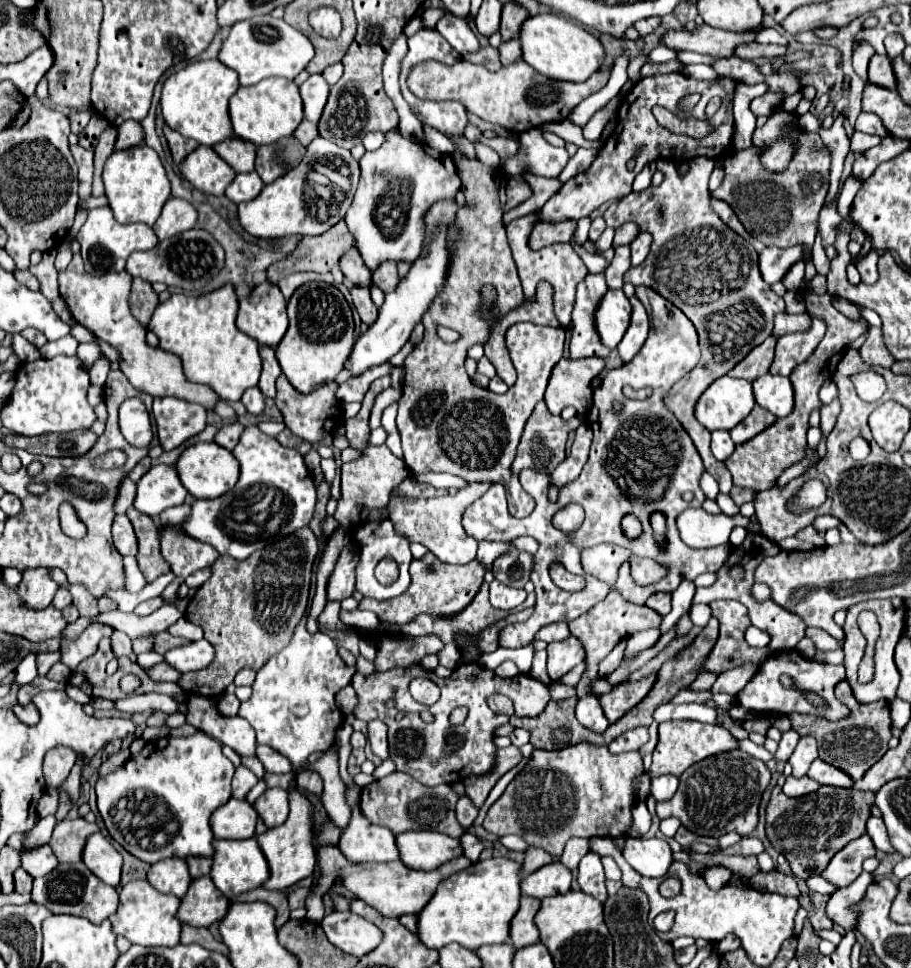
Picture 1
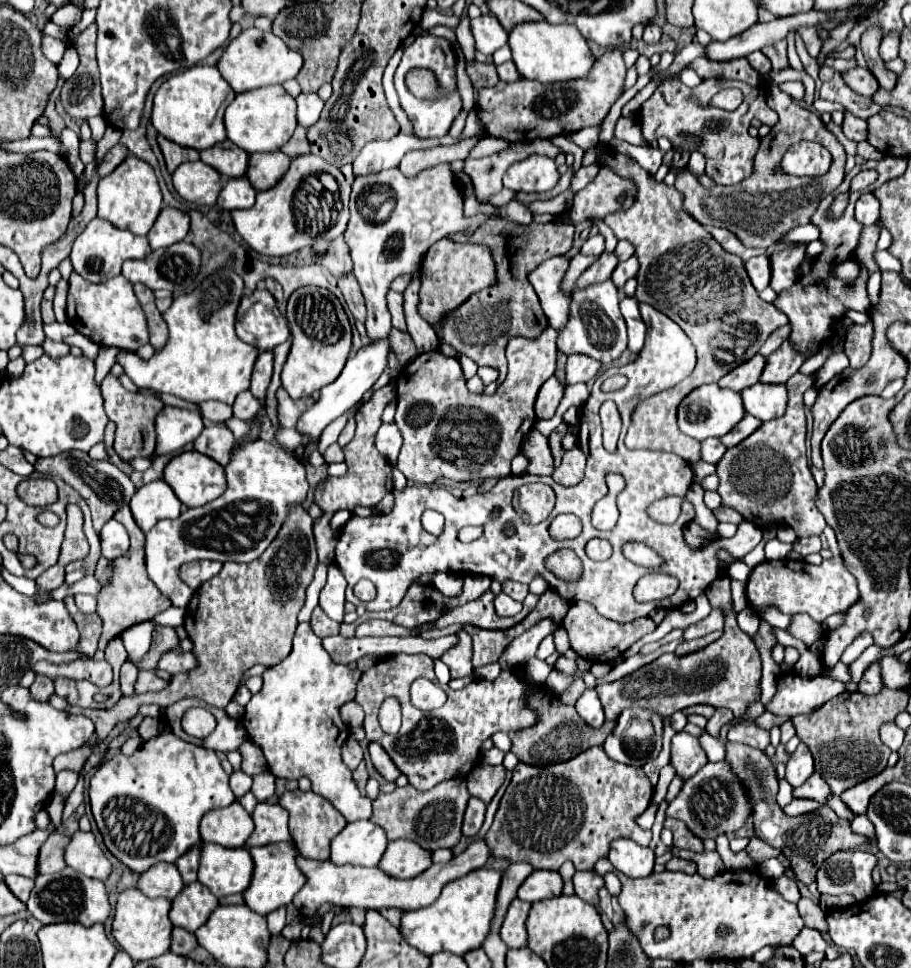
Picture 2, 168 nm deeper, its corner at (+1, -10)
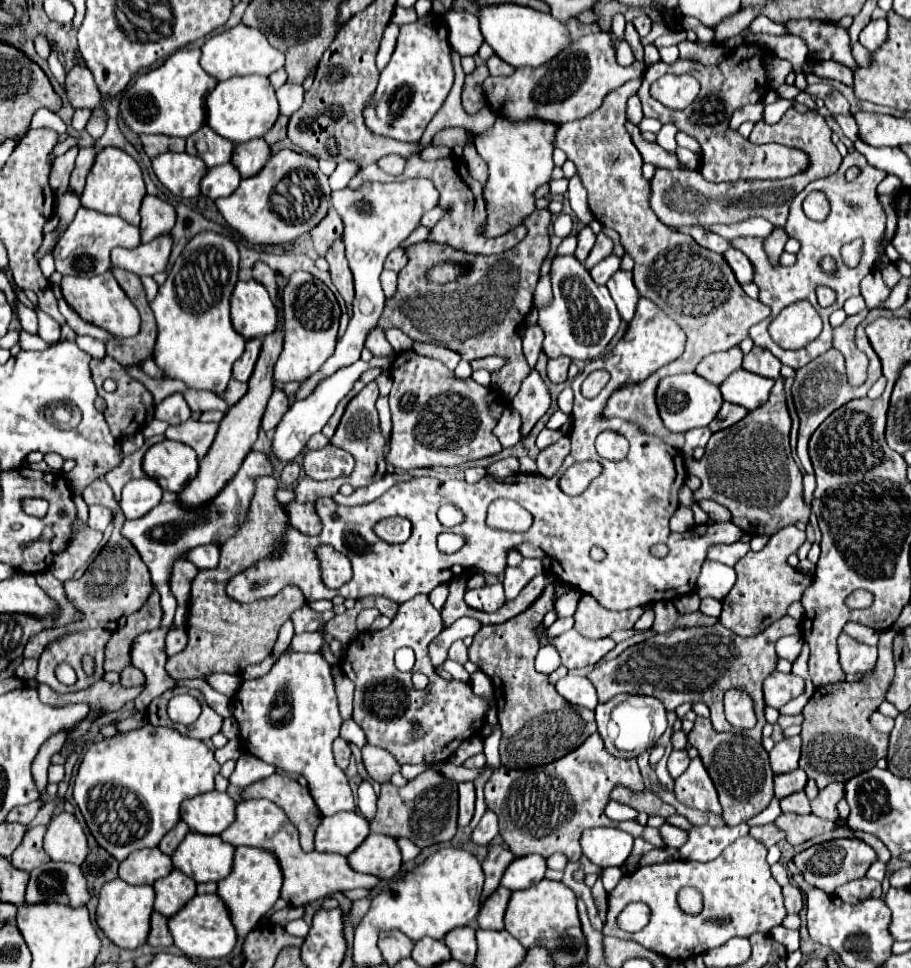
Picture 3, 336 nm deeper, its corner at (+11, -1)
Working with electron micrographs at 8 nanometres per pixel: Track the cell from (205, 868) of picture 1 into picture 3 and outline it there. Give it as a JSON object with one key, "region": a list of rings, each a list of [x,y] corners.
{"region":[[[179,822],[179,824],[177,824],[177,826],[175,826],[175,828],[173,828],[173,830],[171,830],[163,840],[161,840],[159,850],[161,850],[161,852],[165,852],[167,856],[171,856],[189,832],[191,832],[191,828],[189,828],[185,822]]]}

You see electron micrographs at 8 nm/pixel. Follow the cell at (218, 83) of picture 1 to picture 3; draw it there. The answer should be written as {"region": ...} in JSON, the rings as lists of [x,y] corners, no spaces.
{"region":[[[177,50],[159,68],[141,74],[137,82],[121,94],[121,118],[137,134],[165,134],[187,138],[205,124],[205,98],[217,86],[217,80],[199,66],[201,50]]]}

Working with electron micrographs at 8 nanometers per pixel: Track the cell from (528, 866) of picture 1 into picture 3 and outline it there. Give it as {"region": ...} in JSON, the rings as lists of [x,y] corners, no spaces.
{"region":[[[491,846],[489,854],[483,862],[483,872],[485,872],[485,886],[481,894],[481,904],[499,888],[501,878],[509,866],[509,862],[515,860],[515,854],[511,850],[505,850],[503,846]]]}

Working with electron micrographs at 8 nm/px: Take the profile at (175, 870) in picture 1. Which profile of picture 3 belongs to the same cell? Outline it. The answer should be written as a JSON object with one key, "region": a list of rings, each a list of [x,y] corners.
{"region":[[[147,848],[137,850],[119,866],[119,878],[127,884],[141,886],[141,884],[153,884],[155,880],[167,876],[173,870],[171,858],[163,854],[159,848]]]}

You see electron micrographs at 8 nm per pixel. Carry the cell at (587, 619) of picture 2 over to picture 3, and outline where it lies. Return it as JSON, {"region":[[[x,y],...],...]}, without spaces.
{"region":[[[583,594],[579,598],[579,604],[577,604],[577,610],[573,616],[575,618],[573,628],[589,640],[607,638],[615,630],[633,628],[641,614],[643,614],[643,608],[629,608],[623,612],[605,610],[591,596]]]}

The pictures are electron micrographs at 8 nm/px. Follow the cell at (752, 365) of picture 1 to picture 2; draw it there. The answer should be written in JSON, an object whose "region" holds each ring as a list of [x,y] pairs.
{"region":[[[755,355],[753,359],[741,363],[741,367],[735,367],[733,371],[729,371],[729,375],[721,377],[717,381],[717,385],[733,389],[733,391],[743,391],[745,387],[759,381],[759,377],[763,373],[763,367],[765,367],[765,357]]]}

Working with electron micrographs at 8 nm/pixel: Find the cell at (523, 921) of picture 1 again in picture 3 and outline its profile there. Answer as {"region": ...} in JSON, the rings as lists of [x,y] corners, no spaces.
{"region":[[[499,886],[495,894],[491,894],[491,898],[485,900],[479,916],[477,916],[477,924],[483,930],[503,930],[505,928],[505,910],[511,898],[511,890],[507,890],[505,886]]]}

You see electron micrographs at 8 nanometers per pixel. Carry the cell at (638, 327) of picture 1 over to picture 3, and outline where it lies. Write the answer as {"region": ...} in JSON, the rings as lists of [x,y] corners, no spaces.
{"region":[[[617,270],[609,282],[607,282],[607,288],[611,292],[611,298],[615,300],[617,304],[617,310],[619,310],[619,316],[623,322],[631,322],[633,316],[635,316],[635,306],[637,306],[637,300],[639,300],[639,294],[633,286],[633,278],[631,278],[631,272],[623,272],[623,270]]]}

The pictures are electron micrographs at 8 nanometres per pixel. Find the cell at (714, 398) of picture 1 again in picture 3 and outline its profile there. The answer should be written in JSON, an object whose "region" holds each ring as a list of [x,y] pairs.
{"region":[[[695,372],[691,374],[677,374],[677,376],[667,376],[659,382],[657,386],[657,406],[661,420],[671,432],[687,432],[691,428],[701,428],[709,426],[709,422],[717,416],[719,408],[723,404],[721,390],[707,382],[705,378],[697,376]]]}

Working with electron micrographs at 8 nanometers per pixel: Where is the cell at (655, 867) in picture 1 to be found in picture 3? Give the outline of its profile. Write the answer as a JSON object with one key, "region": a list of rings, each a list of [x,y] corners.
{"region":[[[591,828],[581,836],[583,854],[597,866],[623,866],[633,850],[633,836],[619,828]]]}

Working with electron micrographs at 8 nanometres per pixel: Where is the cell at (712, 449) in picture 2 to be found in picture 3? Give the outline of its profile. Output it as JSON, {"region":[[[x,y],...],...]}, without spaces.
{"region":[[[693,428],[693,430],[687,430],[687,432],[685,432],[683,456],[691,458],[691,454],[693,454],[693,450],[695,450],[697,446],[705,448],[705,444],[707,444],[709,436],[711,436],[711,430],[709,430],[709,428]]]}

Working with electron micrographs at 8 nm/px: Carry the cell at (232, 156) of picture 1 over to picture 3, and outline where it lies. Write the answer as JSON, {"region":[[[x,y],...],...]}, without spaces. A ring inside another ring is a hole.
{"region":[[[203,126],[197,134],[193,134],[193,136],[187,138],[187,152],[189,154],[197,154],[209,168],[229,162],[231,160],[231,154],[233,154],[233,148],[235,146],[227,138],[221,138],[209,126]],[[197,140],[203,140],[207,144],[207,150],[205,152],[197,152],[195,150],[195,142]]]}

